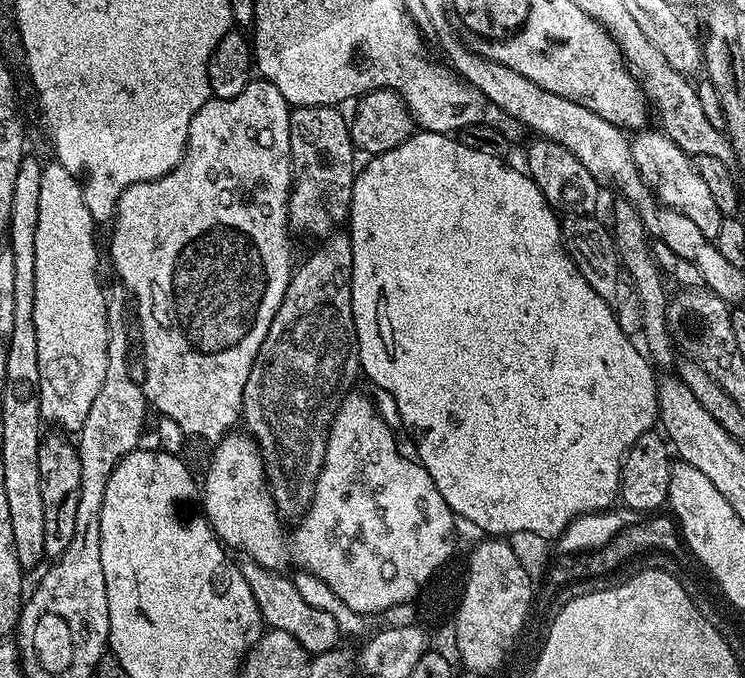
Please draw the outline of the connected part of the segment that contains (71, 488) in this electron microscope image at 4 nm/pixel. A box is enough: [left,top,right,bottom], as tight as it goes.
[38,434,82,558]

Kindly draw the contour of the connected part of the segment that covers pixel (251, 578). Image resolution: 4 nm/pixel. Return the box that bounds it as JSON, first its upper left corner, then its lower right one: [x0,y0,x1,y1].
[239,558,342,654]

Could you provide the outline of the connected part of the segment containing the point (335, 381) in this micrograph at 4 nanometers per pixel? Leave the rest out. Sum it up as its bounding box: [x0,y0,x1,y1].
[242,230,361,517]

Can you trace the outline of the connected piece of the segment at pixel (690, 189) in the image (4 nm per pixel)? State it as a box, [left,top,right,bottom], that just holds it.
[631,130,725,241]

